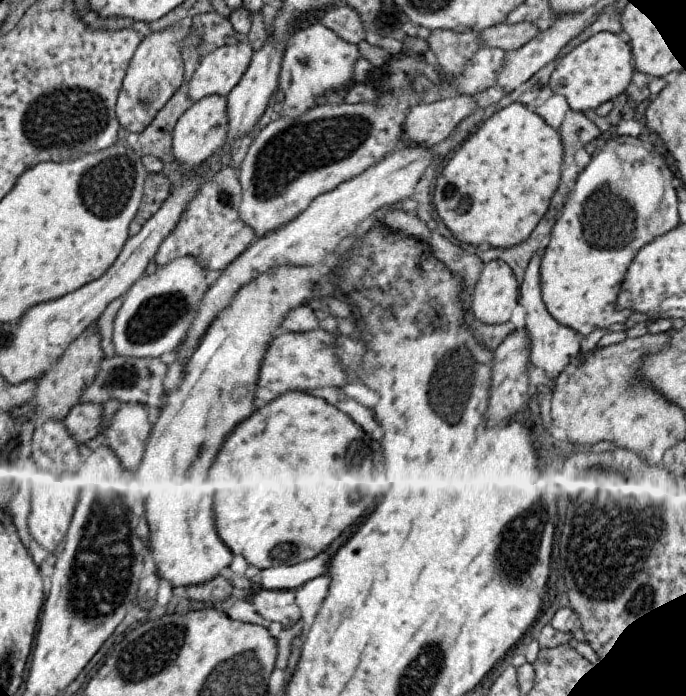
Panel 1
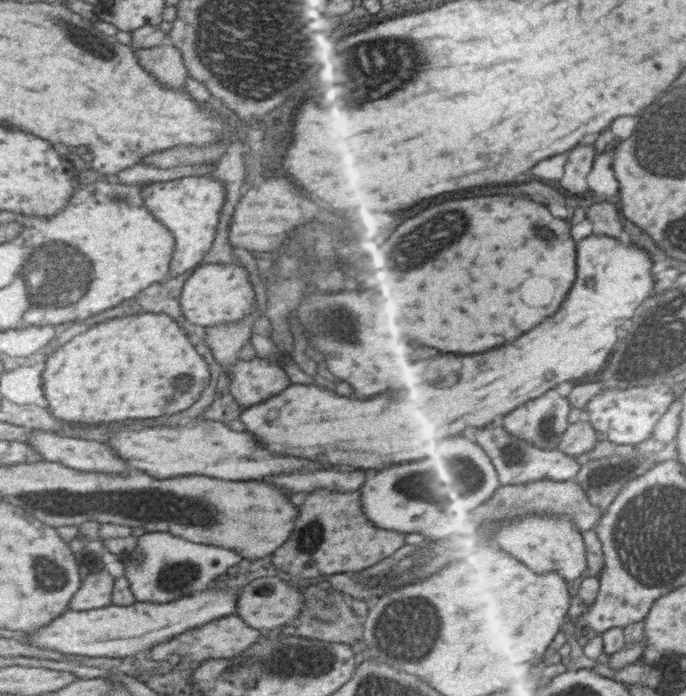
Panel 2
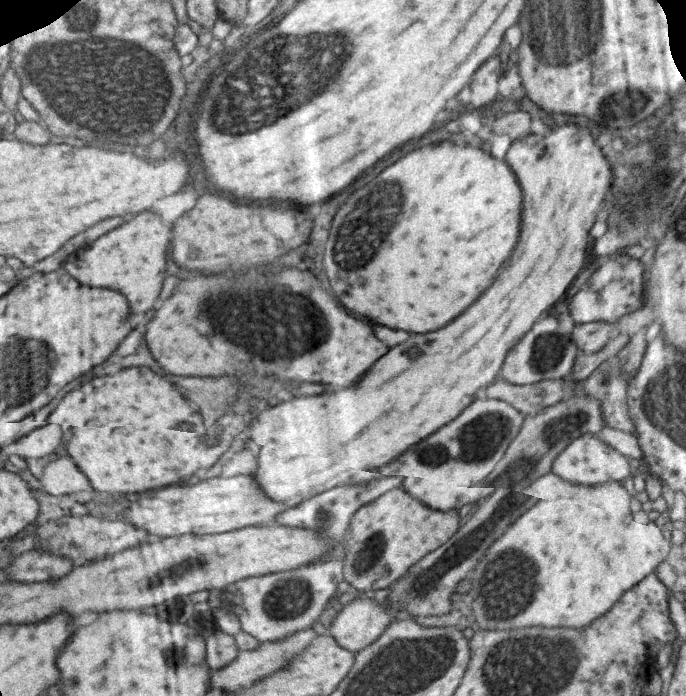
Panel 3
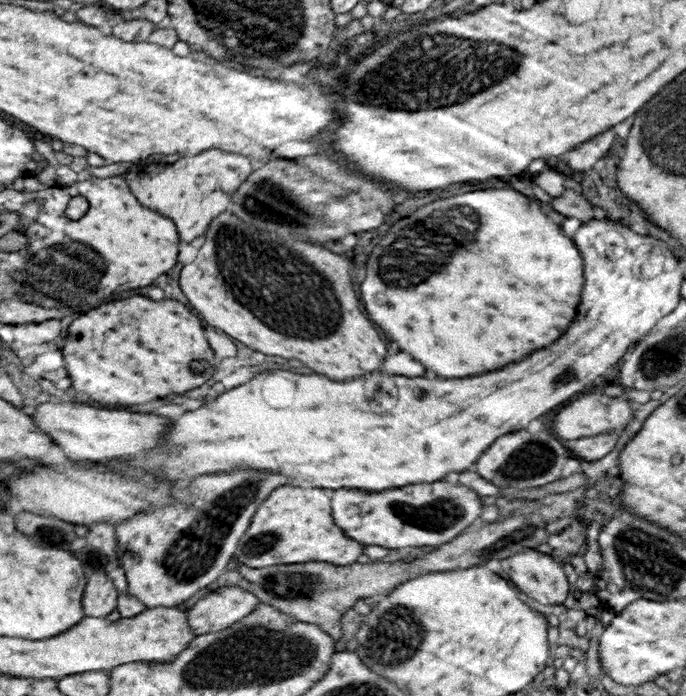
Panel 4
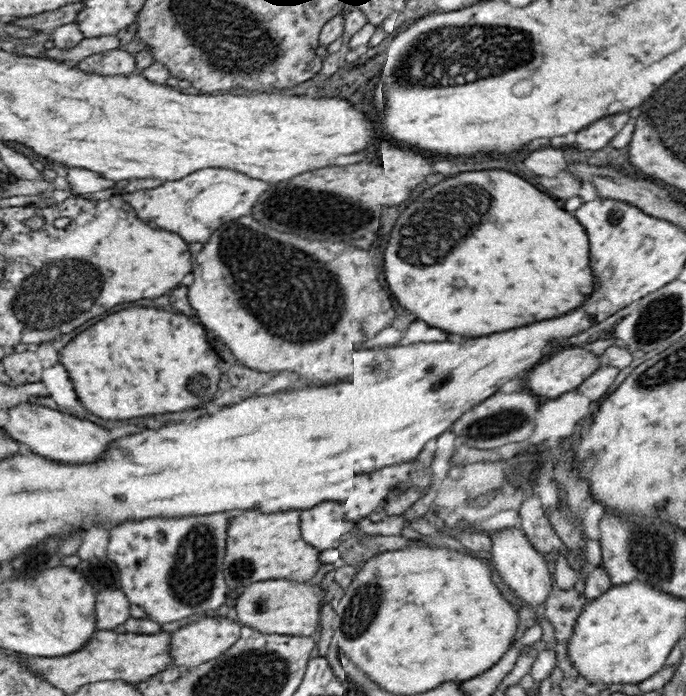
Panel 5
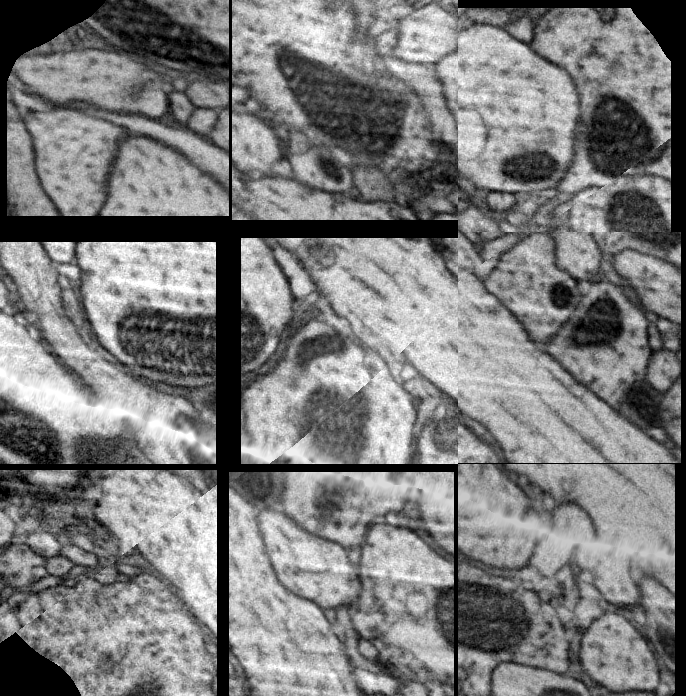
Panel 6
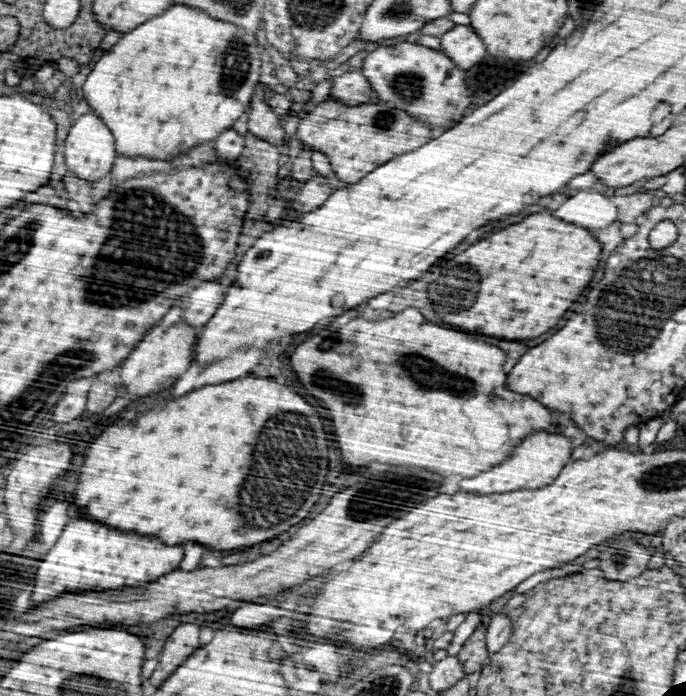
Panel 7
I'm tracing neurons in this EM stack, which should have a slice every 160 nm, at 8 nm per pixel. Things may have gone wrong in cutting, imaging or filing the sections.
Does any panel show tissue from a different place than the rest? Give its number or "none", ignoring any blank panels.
none

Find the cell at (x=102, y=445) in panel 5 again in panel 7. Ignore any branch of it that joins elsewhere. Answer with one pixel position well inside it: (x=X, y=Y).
(x=620, y=166)

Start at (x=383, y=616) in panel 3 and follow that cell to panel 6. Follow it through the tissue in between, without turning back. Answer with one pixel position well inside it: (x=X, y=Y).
(x=668, y=291)

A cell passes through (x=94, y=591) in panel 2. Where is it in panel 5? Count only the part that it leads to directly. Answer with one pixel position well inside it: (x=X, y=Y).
(x=113, y=608)

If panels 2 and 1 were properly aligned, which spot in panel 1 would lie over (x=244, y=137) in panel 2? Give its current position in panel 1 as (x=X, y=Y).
(x=555, y=438)

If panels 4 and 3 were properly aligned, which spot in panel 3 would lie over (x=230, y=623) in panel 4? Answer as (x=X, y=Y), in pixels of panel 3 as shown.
(x=360, y=646)

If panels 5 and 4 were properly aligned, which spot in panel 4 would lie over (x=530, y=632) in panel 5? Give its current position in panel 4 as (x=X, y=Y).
(x=543, y=652)

